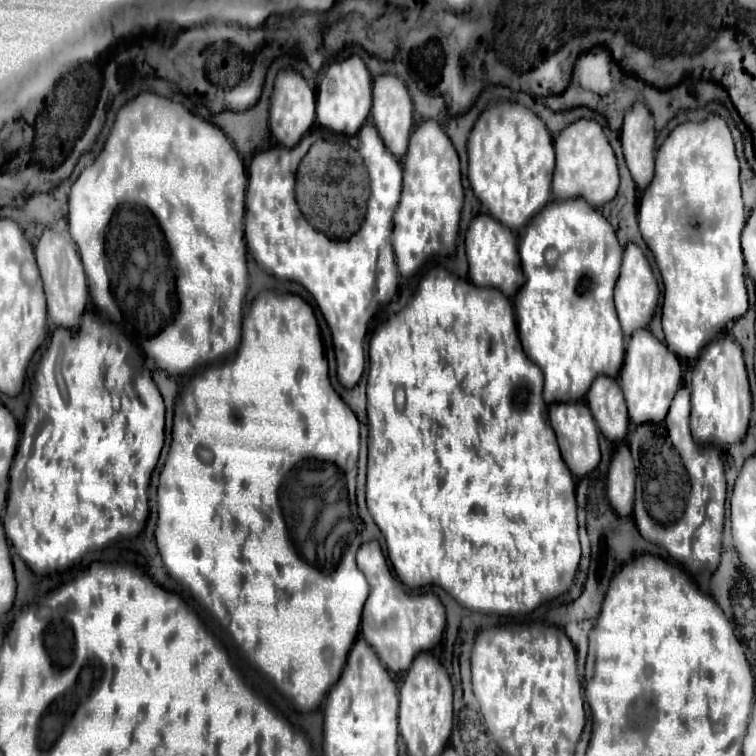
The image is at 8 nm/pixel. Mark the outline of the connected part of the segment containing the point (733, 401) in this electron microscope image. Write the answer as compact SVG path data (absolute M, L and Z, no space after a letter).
M726 336L716 338L700 352L692 368L692 412L690 412L692 436L700 444L730 446L734 442L740 442L746 434L750 412L752 396L742 346Z

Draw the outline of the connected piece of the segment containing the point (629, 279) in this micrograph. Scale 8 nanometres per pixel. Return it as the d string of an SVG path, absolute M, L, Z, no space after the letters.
M628 242L626 248L624 248L622 268L620 268L616 288L614 288L614 304L616 304L620 326L622 326L622 332L624 332L626 338L630 336L630 332L648 326L648 322L654 314L654 308L658 304L658 282L652 274L652 266L634 242Z

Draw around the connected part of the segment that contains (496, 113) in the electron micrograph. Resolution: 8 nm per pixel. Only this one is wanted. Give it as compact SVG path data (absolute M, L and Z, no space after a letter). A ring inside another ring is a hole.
M496 102L482 110L468 138L468 180L490 216L510 230L526 226L550 200L552 172L552 136L532 110L514 102Z

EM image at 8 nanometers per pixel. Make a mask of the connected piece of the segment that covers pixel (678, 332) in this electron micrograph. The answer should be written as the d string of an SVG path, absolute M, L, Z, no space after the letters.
M710 114L702 122L678 124L656 152L654 178L642 192L638 204L638 224L644 242L652 250L662 282L662 328L668 348L680 358L696 358L698 352L732 320L748 310L744 284L744 256L740 232L746 224L746 212L740 196L738 158L730 130L722 116Z

